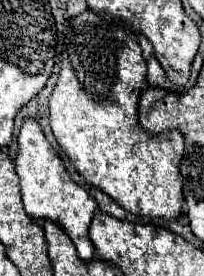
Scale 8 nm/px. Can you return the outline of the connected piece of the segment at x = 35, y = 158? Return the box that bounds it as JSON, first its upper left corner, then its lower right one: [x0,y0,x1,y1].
[16,118,98,260]

